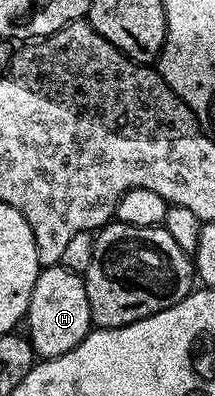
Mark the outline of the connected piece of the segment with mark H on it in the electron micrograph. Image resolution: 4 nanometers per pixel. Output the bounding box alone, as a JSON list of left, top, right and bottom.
[27,263,93,358]

